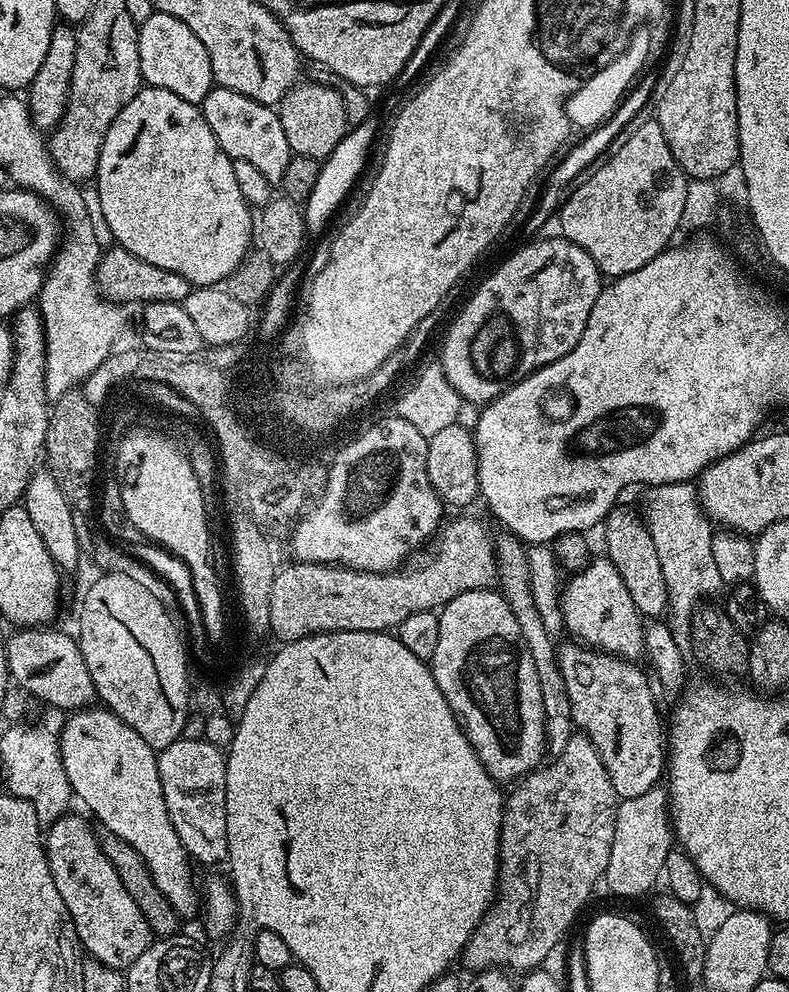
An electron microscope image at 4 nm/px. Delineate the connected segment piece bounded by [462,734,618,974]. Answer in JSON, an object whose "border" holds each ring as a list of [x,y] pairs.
{"border":[[[574,734],[568,742],[566,748],[552,760],[553,764],[545,763],[543,766],[531,771],[515,785],[516,788],[511,793],[507,793],[504,802],[504,821],[500,827],[500,862],[496,869],[496,898],[492,901],[488,913],[480,920],[480,925],[474,930],[472,937],[468,939],[462,953],[462,964],[473,970],[483,969],[503,969],[517,968],[520,974],[529,970],[539,969],[542,958],[545,957],[553,945],[557,945],[559,940],[568,936],[568,927],[576,920],[576,915],[584,908],[584,903],[592,896],[592,891],[596,888],[596,883],[601,883],[607,862],[610,857],[610,846],[614,839],[615,814],[618,797],[610,778],[606,774],[606,766],[602,766],[602,758],[598,758],[598,750],[594,750],[594,742],[583,734]]]}

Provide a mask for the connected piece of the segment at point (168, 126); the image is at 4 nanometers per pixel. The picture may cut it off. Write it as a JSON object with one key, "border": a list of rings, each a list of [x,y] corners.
{"border":[[[151,86],[141,87],[139,94],[130,102],[126,102],[126,106],[122,106],[122,110],[118,114],[118,118],[114,118],[114,122],[110,126],[110,130],[106,130],[106,138],[102,142],[102,154],[98,158],[98,166],[96,167],[96,175],[94,177],[94,185],[96,184],[96,192],[100,195],[100,212],[104,215],[104,224],[112,231],[112,236],[119,247],[125,248],[130,254],[134,254],[138,258],[142,258],[142,262],[150,262],[150,266],[162,266],[162,270],[174,270],[174,274],[182,274],[182,278],[186,278],[188,283],[193,286],[202,284],[219,285],[221,282],[227,281],[232,272],[243,262],[245,256],[248,255],[254,244],[254,212],[246,202],[246,198],[242,196],[242,190],[238,190],[238,182],[234,178],[234,166],[232,159],[222,150],[222,146],[218,146],[218,138],[214,138],[214,130],[210,130],[210,126],[206,122],[203,111],[197,105],[186,102],[182,98],[178,98],[178,94],[170,94],[170,90],[162,90]]]}

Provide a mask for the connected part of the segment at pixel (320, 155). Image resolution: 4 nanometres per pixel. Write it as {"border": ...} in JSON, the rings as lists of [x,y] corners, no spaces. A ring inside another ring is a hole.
{"border":[[[297,83],[295,88],[291,88],[278,105],[282,130],[286,130],[286,142],[290,142],[290,150],[295,155],[323,162],[348,133],[350,125],[346,106],[342,106],[342,98],[335,87],[304,83]]]}

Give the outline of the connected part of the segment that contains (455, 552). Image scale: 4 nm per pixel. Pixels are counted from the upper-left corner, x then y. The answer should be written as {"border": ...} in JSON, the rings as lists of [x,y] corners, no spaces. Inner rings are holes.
{"border":[[[464,515],[445,521],[427,550],[414,552],[399,570],[366,572],[304,561],[283,565],[270,590],[271,635],[287,642],[322,632],[389,631],[416,611],[438,610],[458,594],[493,587],[498,576],[495,539],[482,523]]]}

